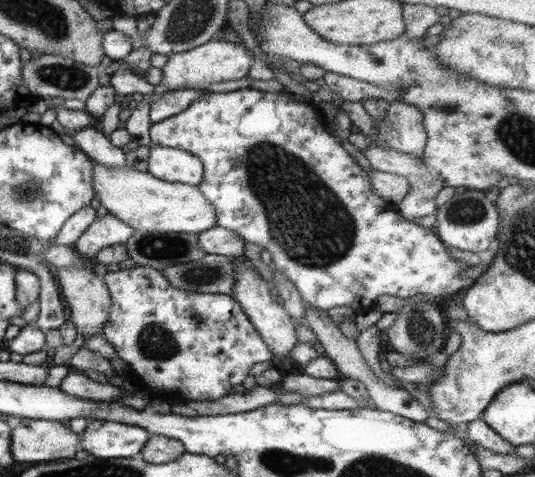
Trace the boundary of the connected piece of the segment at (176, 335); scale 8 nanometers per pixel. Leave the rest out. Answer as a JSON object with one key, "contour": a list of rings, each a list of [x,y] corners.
{"contour":[[[136,266],[132,269],[120,269],[118,271],[110,271],[104,275],[104,282],[108,287],[112,300],[112,307],[109,311],[108,321],[103,325],[101,333],[107,339],[107,342],[116,350],[116,354],[124,363],[132,375],[142,377],[142,383],[146,383],[146,387],[154,387],[158,391],[170,391],[176,395],[177,400],[217,400],[226,395],[235,392],[236,385],[242,384],[249,376],[252,365],[256,363],[264,363],[264,361],[272,361],[275,355],[271,347],[265,342],[265,339],[258,333],[258,330],[252,325],[249,317],[244,313],[240,304],[230,294],[214,294],[214,293],[197,293],[191,290],[176,289],[170,286],[168,280],[160,269],[150,267]]]}

